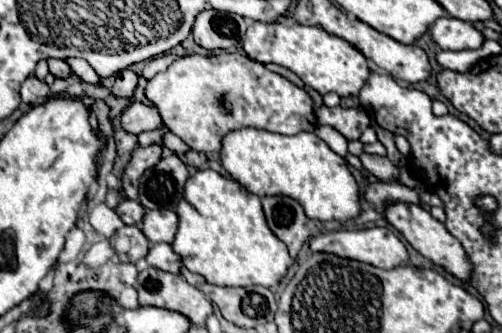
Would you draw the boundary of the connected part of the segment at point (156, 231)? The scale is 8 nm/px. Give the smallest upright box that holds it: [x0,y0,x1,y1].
[140,209,178,243]

